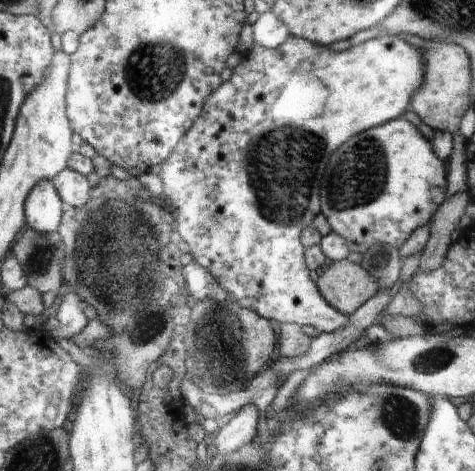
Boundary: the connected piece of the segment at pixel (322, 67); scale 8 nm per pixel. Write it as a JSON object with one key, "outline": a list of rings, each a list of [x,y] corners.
{"outline":[[[291,35],[285,43],[276,48],[255,45],[254,49],[245,53],[242,61],[234,67],[232,77],[220,85],[215,92],[212,92],[212,101],[208,101],[208,109],[204,109],[204,117],[200,117],[200,121],[196,121],[196,129],[192,129],[192,133],[188,133],[188,137],[183,137],[183,140],[179,142],[180,149],[176,149],[176,153],[172,153],[172,157],[168,157],[168,161],[164,161],[164,165],[160,165],[162,171],[160,171],[159,177],[164,183],[166,207],[168,207],[168,211],[172,211],[172,215],[176,219],[178,235],[190,245],[192,257],[204,269],[208,269],[214,275],[214,279],[224,287],[224,291],[230,293],[234,299],[238,299],[240,305],[244,305],[248,309],[256,309],[256,313],[260,313],[260,316],[267,320],[275,320],[278,325],[285,322],[296,323],[299,326],[309,325],[321,333],[335,333],[347,328],[351,324],[352,318],[334,307],[330,307],[322,299],[322,295],[318,293],[317,286],[308,277],[307,265],[304,265],[305,247],[302,247],[303,230],[310,226],[316,213],[320,213],[318,191],[320,191],[320,181],[322,181],[322,175],[324,175],[324,169],[328,165],[330,155],[344,141],[348,141],[352,135],[400,117],[408,109],[410,99],[414,99],[415,93],[419,92],[425,81],[426,62],[422,63],[420,51],[410,47],[400,37],[392,37],[392,35],[382,35],[378,39],[372,39],[372,41],[354,45],[354,47],[351,46],[340,53],[328,49],[328,46],[318,46],[316,43]]]}

